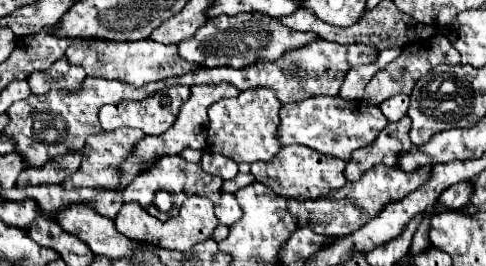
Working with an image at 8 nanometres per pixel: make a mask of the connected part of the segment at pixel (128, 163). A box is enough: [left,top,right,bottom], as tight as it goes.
[119,83,239,189]

